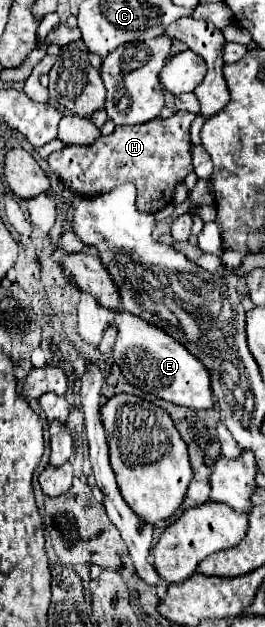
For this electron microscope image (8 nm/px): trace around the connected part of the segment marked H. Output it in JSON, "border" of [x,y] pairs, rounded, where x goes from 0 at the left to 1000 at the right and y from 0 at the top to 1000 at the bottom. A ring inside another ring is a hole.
{"border":[[[664,177],[642,190],[574,190],[574,196],[438,203],[415,215],[377,215],[340,231],[249,231],[181,250],[189,270],[302,311],[370,311],[460,292],[506,292],[521,301],[513,330],[551,340],[596,340],[649,324],[657,301],[725,276],[717,199],[732,180]]]}

